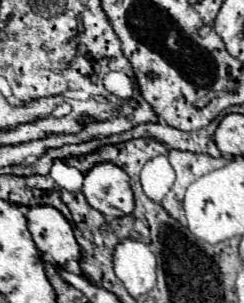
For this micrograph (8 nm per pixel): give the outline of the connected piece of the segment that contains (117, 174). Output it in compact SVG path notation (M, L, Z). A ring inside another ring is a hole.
M103 162L85 174L83 194L103 216L129 216L135 208L129 176L115 164Z

